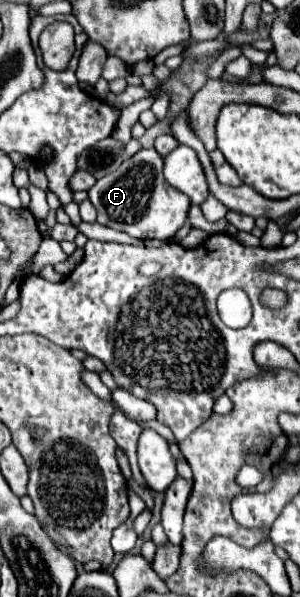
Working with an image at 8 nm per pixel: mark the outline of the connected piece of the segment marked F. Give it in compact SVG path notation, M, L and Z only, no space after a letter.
M142 149L134 157L126 159L116 171L98 179L96 185L88 191L90 201L98 211L98 223L116 231L124 231L134 239L172 239L176 231L186 223L191 201L188 195L166 183L162 167L164 161L154 149Z

